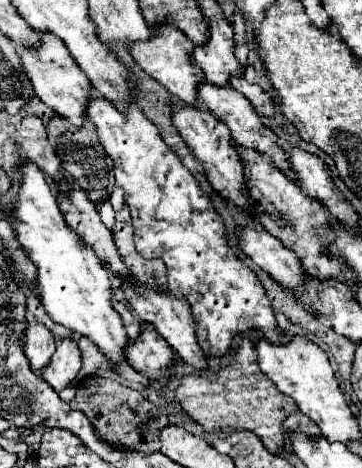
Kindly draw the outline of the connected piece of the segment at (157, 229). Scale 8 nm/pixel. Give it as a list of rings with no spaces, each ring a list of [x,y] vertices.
[[[100,97],[90,101],[88,117],[114,161],[116,185],[124,189],[124,203],[132,215],[136,249],[144,259],[160,257],[166,263],[168,291],[190,303],[202,351],[222,357],[236,335],[258,329],[268,343],[288,343],[256,273],[230,249],[228,229],[216,213],[210,195],[200,189],[196,177],[162,141],[156,125],[136,105],[128,109],[128,115],[122,115],[110,101]]]

